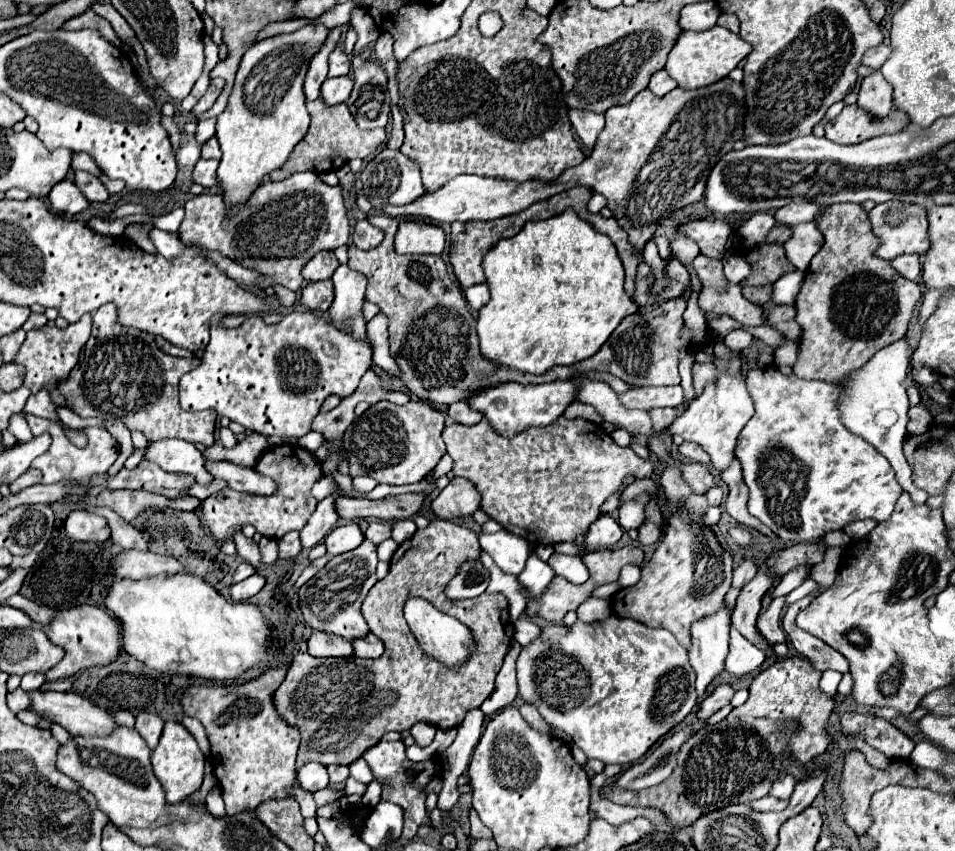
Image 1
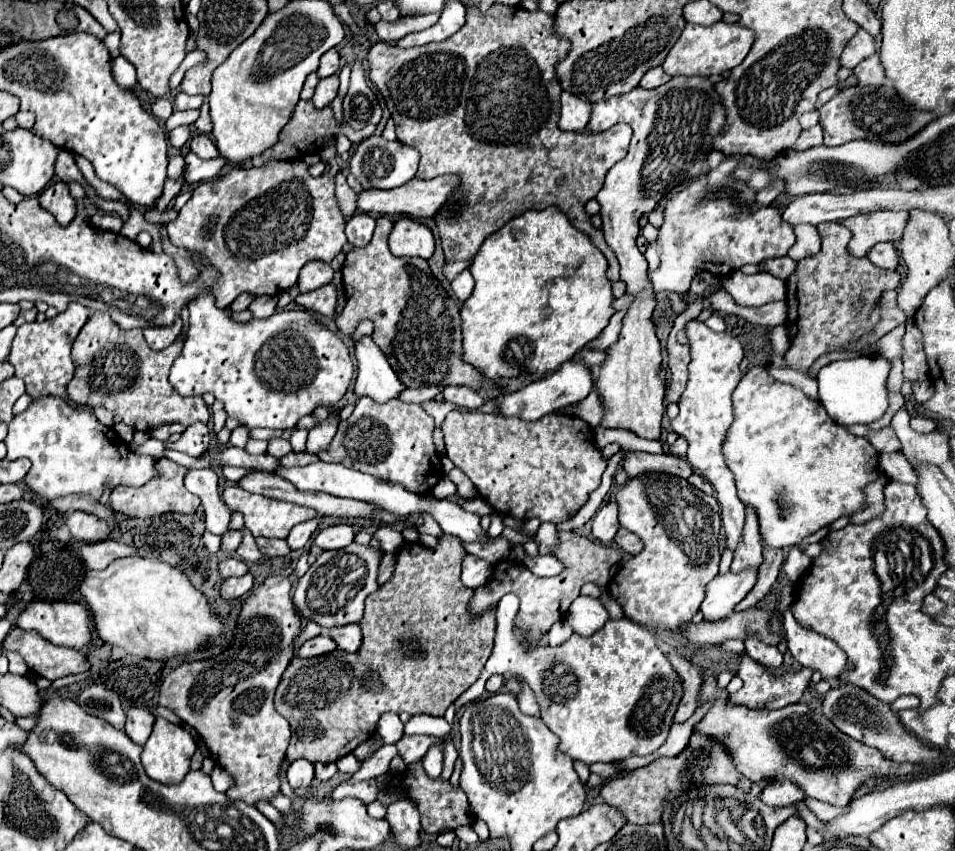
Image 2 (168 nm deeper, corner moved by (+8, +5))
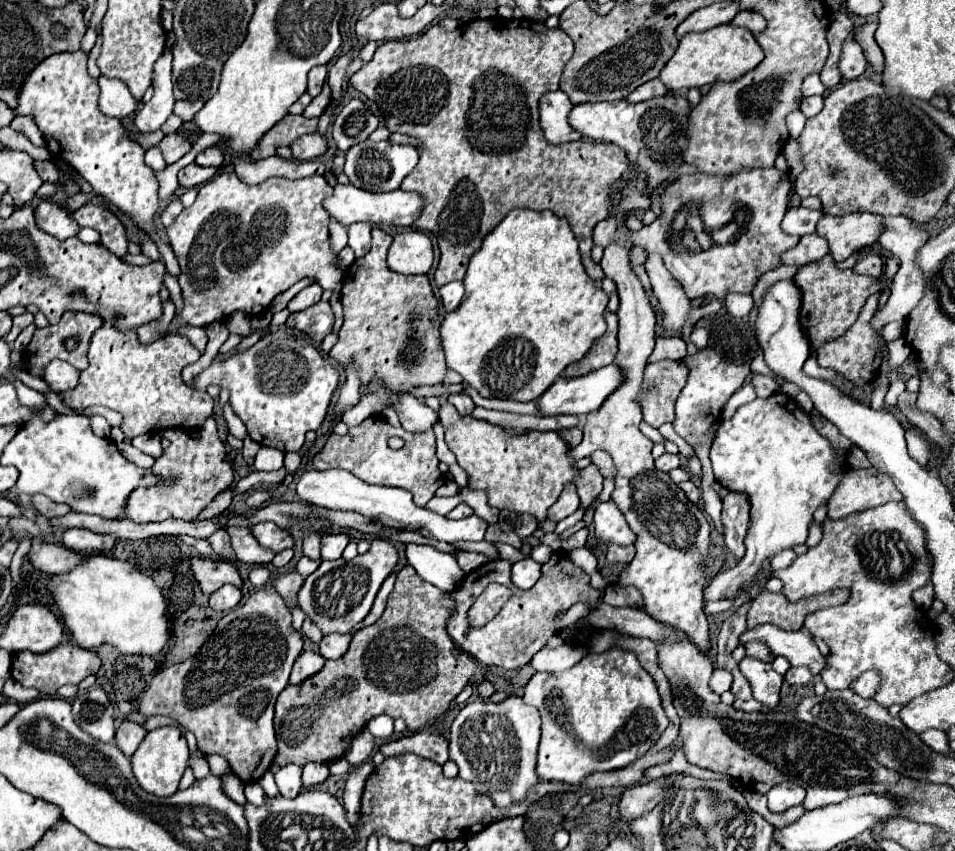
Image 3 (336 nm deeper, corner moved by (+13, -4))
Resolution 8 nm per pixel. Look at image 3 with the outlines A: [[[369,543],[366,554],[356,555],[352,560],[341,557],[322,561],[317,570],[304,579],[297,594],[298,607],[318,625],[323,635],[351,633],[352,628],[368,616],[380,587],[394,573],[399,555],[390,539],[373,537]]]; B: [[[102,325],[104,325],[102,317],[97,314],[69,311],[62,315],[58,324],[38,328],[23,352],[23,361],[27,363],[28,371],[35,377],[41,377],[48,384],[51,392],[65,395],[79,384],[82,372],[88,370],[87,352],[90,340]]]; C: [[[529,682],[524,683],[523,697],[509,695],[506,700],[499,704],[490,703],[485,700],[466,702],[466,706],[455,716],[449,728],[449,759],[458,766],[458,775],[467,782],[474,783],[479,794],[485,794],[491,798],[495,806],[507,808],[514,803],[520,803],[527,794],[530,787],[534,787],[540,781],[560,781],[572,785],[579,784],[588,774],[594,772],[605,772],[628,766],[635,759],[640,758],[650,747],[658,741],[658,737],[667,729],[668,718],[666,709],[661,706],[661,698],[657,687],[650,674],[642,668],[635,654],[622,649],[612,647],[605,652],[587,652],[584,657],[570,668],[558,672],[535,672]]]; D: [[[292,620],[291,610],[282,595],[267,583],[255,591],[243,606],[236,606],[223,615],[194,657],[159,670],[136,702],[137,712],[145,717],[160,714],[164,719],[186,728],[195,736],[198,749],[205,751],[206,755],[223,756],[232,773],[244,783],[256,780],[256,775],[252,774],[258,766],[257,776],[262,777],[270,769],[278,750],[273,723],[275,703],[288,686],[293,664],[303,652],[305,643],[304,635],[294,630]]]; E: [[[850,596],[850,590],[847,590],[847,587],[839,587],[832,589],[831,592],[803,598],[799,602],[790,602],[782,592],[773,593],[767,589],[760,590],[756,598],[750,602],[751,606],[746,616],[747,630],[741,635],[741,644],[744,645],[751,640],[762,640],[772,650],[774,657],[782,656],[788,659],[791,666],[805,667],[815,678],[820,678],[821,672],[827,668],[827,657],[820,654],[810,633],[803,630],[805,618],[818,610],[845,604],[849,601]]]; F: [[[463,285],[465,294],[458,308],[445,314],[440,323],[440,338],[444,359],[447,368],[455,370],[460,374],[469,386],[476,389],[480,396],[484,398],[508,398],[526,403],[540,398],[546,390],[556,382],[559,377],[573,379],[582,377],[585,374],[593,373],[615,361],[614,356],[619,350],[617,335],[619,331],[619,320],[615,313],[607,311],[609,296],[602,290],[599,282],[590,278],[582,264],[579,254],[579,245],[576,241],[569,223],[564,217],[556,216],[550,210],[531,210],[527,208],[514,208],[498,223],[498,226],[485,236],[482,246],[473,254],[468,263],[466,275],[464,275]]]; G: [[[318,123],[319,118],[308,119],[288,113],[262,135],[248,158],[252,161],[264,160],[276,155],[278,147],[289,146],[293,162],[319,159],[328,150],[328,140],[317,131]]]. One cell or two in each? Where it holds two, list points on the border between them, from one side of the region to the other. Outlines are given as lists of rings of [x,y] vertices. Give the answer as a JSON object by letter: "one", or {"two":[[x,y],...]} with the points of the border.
{"A":"one","B":{"two":[[81,372],[69,362],[55,358],[40,372],[41,376]]},"C":{"two":[[523,697],[522,700],[532,705],[540,716],[540,734],[534,766],[540,780]]},"D":"one","E":{"two":[[747,629],[767,622],[790,631],[802,629]]},"F":{"two":[[606,310],[603,313],[604,331],[577,362],[570,363],[561,372],[561,376]]},"G":{"two":[[316,131],[304,133],[297,137],[289,146]]}}

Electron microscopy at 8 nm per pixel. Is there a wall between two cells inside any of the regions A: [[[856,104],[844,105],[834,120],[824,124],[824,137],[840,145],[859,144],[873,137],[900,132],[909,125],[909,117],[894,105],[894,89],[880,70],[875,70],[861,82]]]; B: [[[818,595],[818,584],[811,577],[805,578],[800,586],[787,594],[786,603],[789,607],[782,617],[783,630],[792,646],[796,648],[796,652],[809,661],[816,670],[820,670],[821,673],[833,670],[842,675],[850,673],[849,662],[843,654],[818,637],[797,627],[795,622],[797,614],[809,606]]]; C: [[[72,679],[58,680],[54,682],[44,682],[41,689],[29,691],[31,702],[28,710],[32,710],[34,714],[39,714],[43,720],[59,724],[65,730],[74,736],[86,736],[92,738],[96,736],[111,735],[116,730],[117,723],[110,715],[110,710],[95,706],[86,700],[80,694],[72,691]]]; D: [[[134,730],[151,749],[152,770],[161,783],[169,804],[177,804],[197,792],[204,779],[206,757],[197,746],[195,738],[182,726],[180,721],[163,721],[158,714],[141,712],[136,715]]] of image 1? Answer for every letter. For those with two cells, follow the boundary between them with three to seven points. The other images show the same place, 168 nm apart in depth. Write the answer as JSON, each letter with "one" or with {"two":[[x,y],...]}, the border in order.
{"A":{"two":[[856,104],[877,117],[887,115],[893,104]]},"B":{"two":[[817,592],[808,593],[789,605]]},"C":{"two":[[40,690],[56,691],[71,691]]},"D":{"two":[[164,721],[159,739],[152,751]]}}

